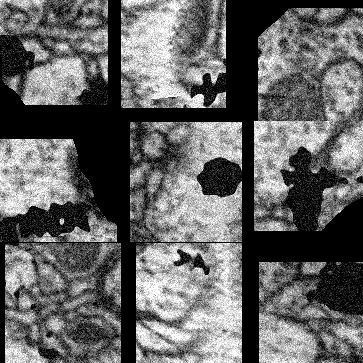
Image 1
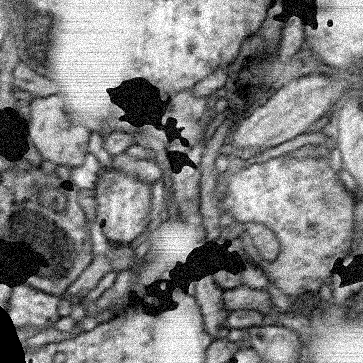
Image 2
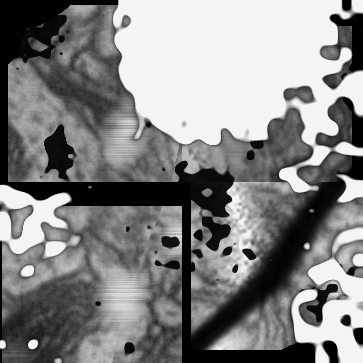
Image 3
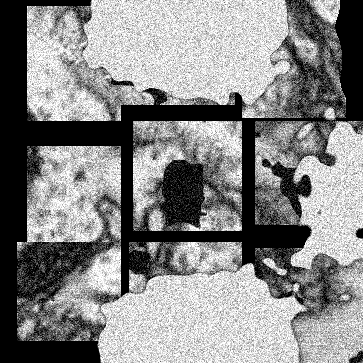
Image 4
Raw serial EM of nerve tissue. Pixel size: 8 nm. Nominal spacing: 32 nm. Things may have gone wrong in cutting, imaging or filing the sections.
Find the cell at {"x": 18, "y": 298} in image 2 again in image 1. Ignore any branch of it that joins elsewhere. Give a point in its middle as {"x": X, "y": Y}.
{"x": 12, "y": 269}

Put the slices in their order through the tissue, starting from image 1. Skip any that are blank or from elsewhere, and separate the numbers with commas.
1, 4, 3, 2

